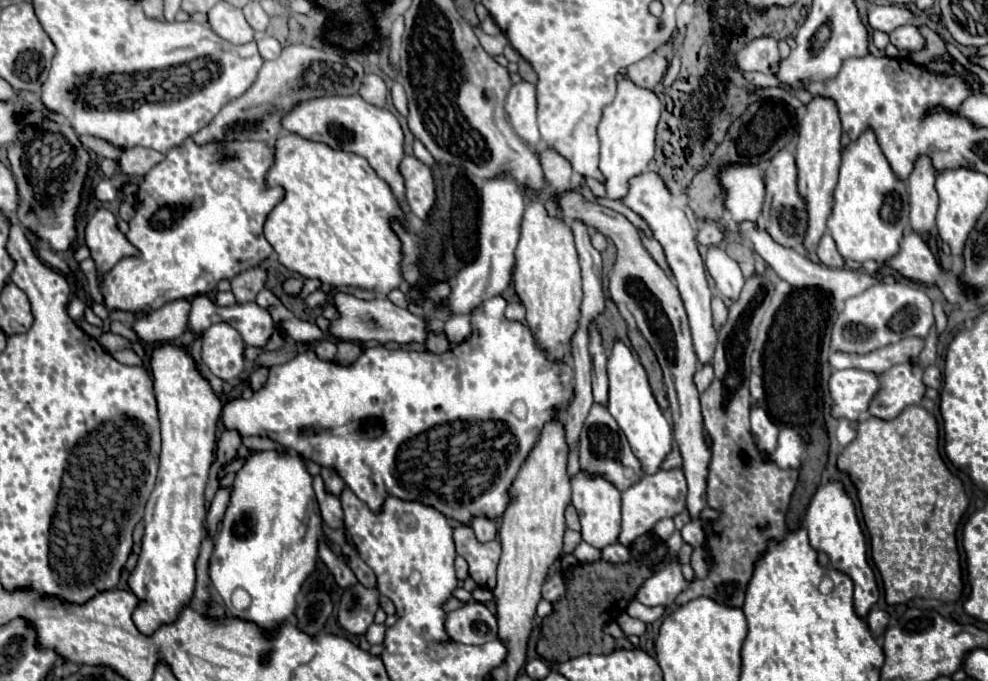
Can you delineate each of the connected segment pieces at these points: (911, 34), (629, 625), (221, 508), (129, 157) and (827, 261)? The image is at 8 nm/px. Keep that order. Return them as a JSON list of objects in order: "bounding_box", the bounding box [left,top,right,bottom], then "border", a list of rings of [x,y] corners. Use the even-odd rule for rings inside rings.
[{"bounding_box":[890,25,926,57],"border":[[[914,25],[896,27],[896,29],[890,33],[890,41],[900,49],[900,55],[902,55],[902,57],[908,57],[908,55],[914,53],[914,51],[920,51],[920,49],[924,49],[924,45],[926,45],[924,37],[920,35],[920,31],[918,31]]]},{"bounding_box":[616,613,646,637],"border":[[[622,613],[616,621],[618,621],[620,629],[622,629],[626,635],[638,635],[638,637],[640,637],[640,635],[646,631],[646,625],[644,625],[640,619],[630,617],[628,613]]]},{"bounding_box":[206,487,232,539],"border":[[[220,487],[214,495],[214,499],[210,501],[210,509],[208,509],[208,515],[206,515],[206,527],[208,527],[208,537],[210,539],[216,537],[218,523],[224,519],[226,507],[230,503],[230,493],[232,493],[232,487]]]},{"bounding_box":[120,147,164,175],"border":[[[134,147],[134,149],[126,149],[122,151],[120,157],[120,167],[126,175],[146,175],[152,165],[160,163],[164,159],[162,153],[152,151],[152,149],[144,149],[144,147]]]},{"bounding_box":[816,233,844,267],"border":[[[828,233],[822,237],[822,241],[816,249],[816,255],[818,255],[820,263],[826,267],[844,267],[844,259],[836,251],[836,243],[832,241],[832,237]]]}]

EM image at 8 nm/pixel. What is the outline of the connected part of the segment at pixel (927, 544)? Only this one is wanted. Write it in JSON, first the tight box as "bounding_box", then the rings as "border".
{"bounding_box":[836,405,968,605],"border":[[[920,405],[906,407],[896,419],[884,421],[870,417],[858,423],[856,437],[842,449],[836,469],[844,471],[858,491],[864,523],[870,533],[872,559],[882,575],[886,603],[898,605],[912,597],[938,599],[944,603],[956,601],[962,595],[960,555],[956,549],[956,527],[968,507],[962,481],[948,471],[938,453],[938,423]]]}

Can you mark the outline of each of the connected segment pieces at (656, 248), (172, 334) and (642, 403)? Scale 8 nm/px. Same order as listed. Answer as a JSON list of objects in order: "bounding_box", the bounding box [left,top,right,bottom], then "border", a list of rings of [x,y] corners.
[{"bounding_box":[639,231,671,276],"border":[[[639,231],[640,238],[644,247],[650,252],[653,259],[664,268],[668,276],[671,274],[670,268],[667,264],[666,257],[661,244],[652,238],[646,237],[641,231]]]},{"bounding_box":[132,301,190,343],"border":[[[172,301],[132,323],[132,331],[146,343],[164,343],[178,339],[188,329],[190,303]]]},{"bounding_box":[608,341,672,475],"border":[[[616,341],[612,355],[608,359],[608,379],[610,379],[610,399],[608,399],[610,415],[616,419],[626,439],[630,441],[632,453],[640,461],[642,471],[646,475],[660,471],[664,459],[672,451],[672,429],[650,391],[644,367],[640,365],[640,361],[634,359],[632,351],[620,341]]]}]

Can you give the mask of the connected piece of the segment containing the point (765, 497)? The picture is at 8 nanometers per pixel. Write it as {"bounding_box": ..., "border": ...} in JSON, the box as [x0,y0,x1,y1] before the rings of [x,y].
{"bounding_box":[676,277,800,609],"border":[[[768,277],[748,279],[740,297],[730,305],[726,323],[720,327],[712,359],[714,381],[700,397],[704,427],[712,439],[708,505],[720,511],[720,519],[708,531],[708,553],[712,559],[708,577],[692,581],[690,587],[676,599],[676,605],[684,605],[696,597],[708,597],[720,605],[742,609],[756,563],[764,557],[770,541],[782,541],[786,535],[784,515],[800,469],[780,469],[774,465],[756,449],[750,433],[748,377],[750,355],[754,349],[752,341],[758,337],[758,327],[770,307],[772,295],[774,285]]]}

